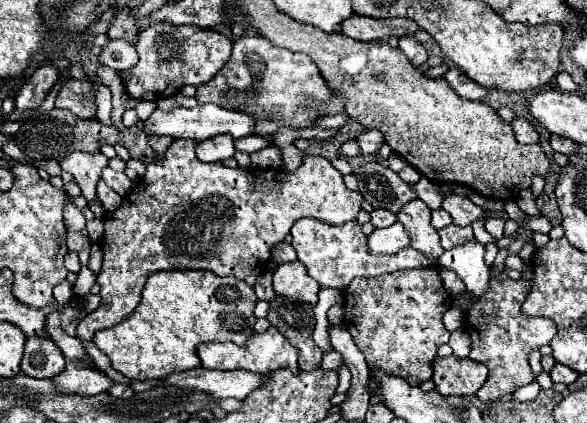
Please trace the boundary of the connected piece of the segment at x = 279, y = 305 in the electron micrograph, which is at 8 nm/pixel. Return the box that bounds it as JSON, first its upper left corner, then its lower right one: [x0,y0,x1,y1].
[266,295,324,371]

